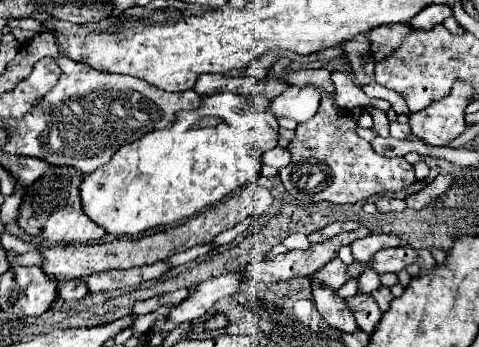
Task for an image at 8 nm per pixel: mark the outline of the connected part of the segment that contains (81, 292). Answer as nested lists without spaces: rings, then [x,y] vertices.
[[[69,280],[57,286],[57,296],[61,300],[77,300],[77,298],[83,298],[85,294],[87,294],[87,286],[77,280]]]

